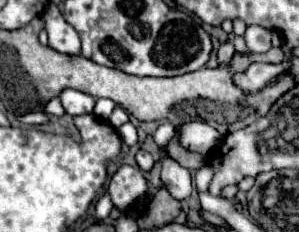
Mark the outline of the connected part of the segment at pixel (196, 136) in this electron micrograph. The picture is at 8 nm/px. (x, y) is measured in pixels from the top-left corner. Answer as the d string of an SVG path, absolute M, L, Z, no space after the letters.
M190 121L178 127L178 141L192 153L208 155L212 149L216 149L216 145L220 145L222 135L204 121Z

